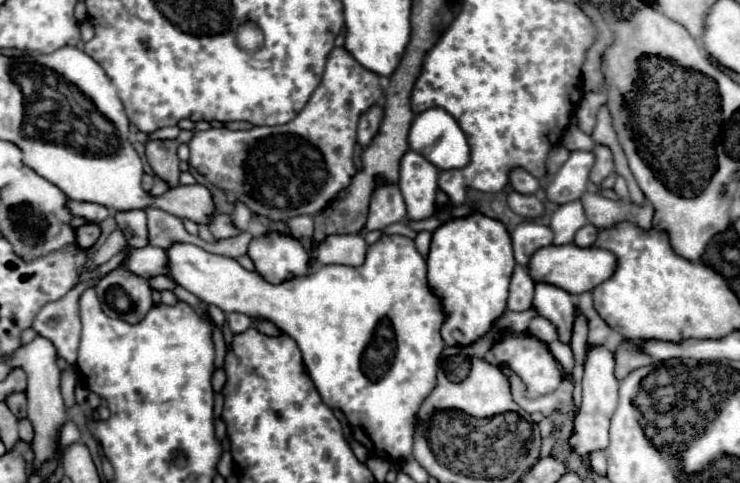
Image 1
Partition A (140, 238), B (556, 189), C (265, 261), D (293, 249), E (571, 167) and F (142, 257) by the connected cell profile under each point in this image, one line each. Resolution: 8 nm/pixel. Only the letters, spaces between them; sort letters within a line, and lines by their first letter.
A
B E
C D
F

